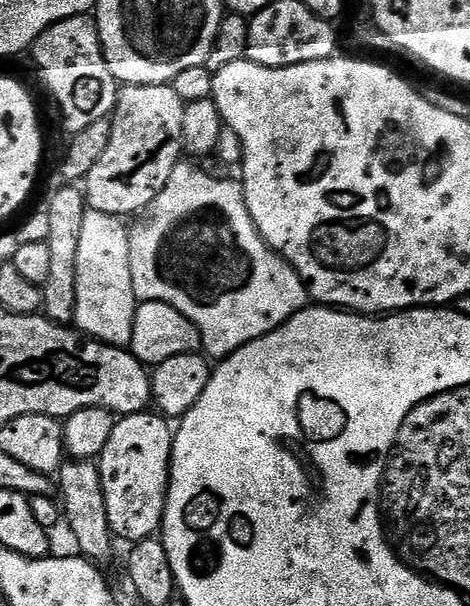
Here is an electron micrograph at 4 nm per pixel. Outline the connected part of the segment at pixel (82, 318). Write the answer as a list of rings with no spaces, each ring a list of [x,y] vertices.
[[[88,209],[83,216],[81,238],[78,239],[74,322],[85,336],[120,348],[130,344],[138,306],[130,277],[131,234],[124,225],[121,218],[93,209]]]

